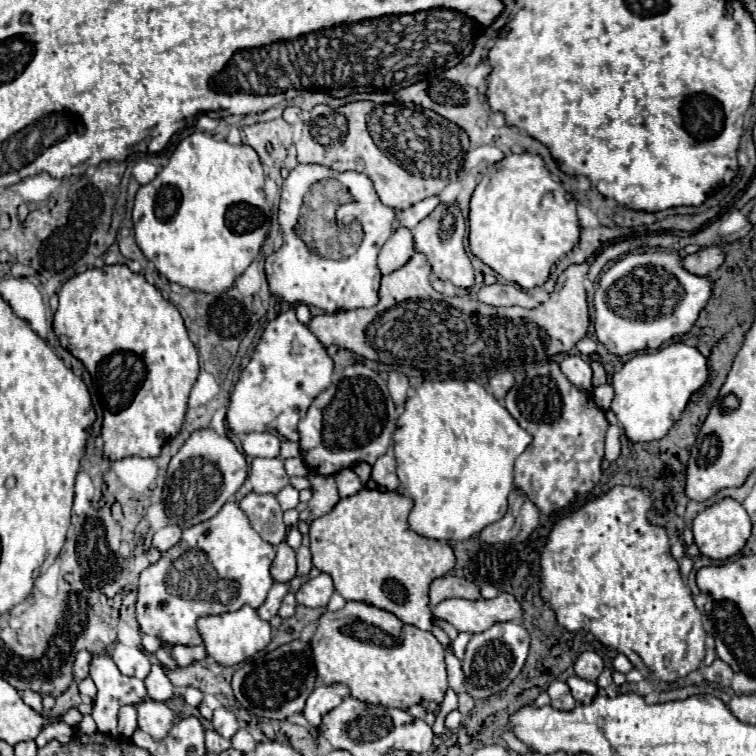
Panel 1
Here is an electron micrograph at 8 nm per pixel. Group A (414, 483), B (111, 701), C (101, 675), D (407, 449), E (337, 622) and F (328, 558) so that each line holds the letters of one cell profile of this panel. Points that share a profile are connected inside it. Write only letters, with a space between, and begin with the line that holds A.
A D
B C
E
F

